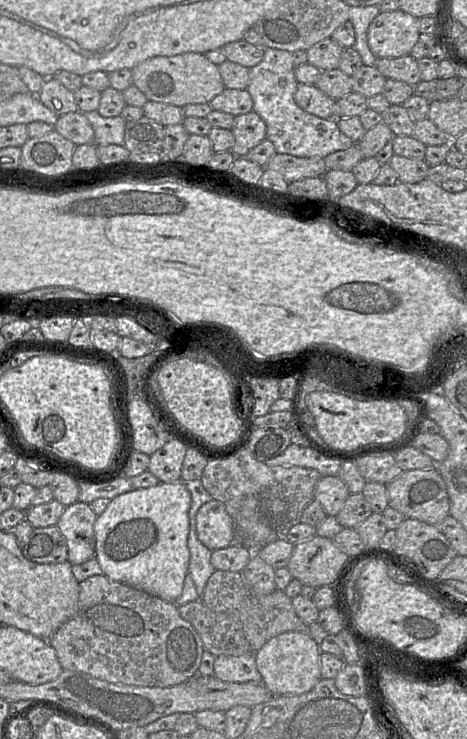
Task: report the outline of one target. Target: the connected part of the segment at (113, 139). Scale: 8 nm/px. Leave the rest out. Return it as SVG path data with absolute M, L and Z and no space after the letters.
M98 111L84 114L93 127L96 146L124 145L127 122L122 116L103 117Z

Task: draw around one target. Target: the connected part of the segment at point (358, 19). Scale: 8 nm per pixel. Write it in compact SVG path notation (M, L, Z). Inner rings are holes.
M377 5L366 7L350 7L350 19L356 40L354 49L359 53L364 66L375 66L377 58L371 52L367 43L367 30L370 23L380 13Z

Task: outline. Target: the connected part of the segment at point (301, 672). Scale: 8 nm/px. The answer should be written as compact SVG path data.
M288 631L268 640L255 653L255 660L262 683L272 695L301 695L321 679L320 654L319 645L306 631Z

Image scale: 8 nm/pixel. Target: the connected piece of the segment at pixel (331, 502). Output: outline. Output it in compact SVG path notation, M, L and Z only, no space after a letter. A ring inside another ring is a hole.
M338 475L321 476L314 489L314 499L323 507L326 515L336 516L350 492Z

